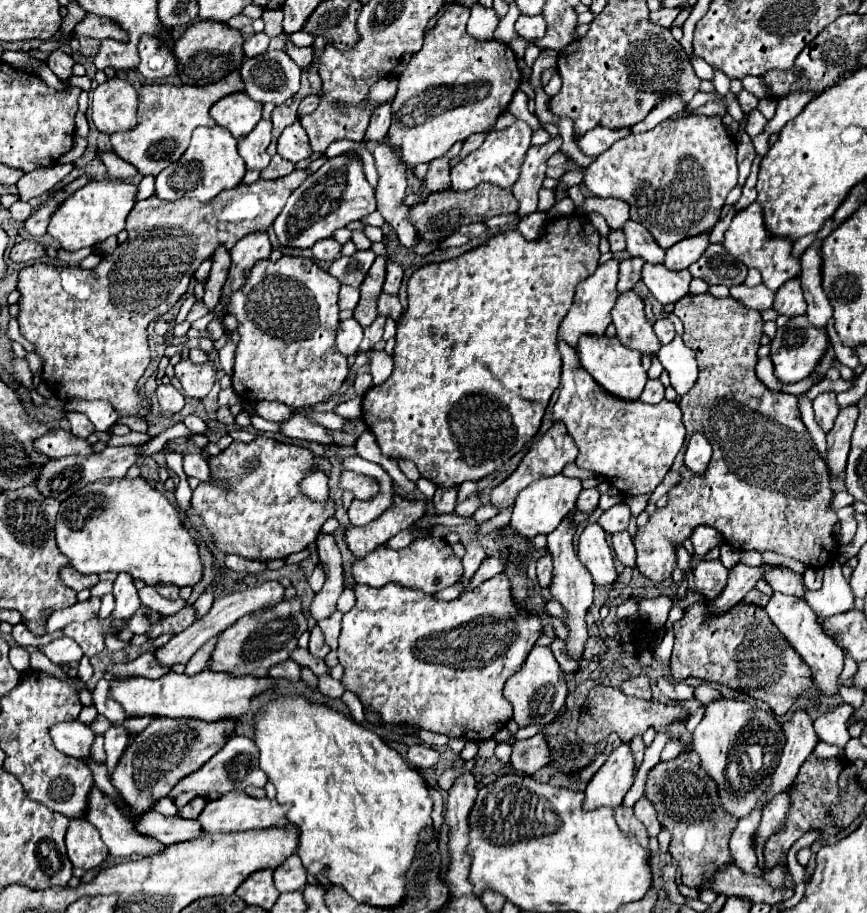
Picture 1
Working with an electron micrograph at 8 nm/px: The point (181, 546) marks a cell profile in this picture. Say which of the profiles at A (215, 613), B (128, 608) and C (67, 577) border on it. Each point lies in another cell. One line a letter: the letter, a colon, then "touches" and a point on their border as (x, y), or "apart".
A: apart
B: touches (126, 573)
C: touches (81, 573)

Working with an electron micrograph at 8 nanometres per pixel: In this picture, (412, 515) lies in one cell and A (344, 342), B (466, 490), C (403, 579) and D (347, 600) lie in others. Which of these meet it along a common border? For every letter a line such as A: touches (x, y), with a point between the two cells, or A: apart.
A: apart
B: apart
C: touches (371, 551)
D: apart

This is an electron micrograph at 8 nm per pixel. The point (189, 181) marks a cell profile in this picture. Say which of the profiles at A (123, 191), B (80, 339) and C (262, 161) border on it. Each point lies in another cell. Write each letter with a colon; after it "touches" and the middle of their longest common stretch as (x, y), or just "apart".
A: apart
B: touches (196, 199)
C: touches (240, 155)

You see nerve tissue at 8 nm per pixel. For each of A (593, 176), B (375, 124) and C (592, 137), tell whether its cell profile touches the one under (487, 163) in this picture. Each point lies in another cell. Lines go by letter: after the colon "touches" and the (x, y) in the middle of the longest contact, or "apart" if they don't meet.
A: apart
B: apart
C: apart

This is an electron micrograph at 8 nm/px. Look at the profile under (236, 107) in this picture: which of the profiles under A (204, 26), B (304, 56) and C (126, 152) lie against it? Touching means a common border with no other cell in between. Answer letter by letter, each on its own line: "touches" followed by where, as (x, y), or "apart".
A: apart
B: apart
C: touches (220, 99)

